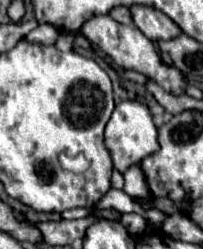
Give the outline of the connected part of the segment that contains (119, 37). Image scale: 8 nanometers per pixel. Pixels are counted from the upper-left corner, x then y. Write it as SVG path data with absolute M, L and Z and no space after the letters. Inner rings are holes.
M93 16L91 20L87 20L81 28L81 34L85 34L85 38L95 44L97 48L101 48L117 66L125 68L125 70L135 70L145 74L149 80L157 82L165 92L169 94L185 94L185 86L187 80L183 76L183 72L179 72L175 66L167 66L163 64L155 44L143 36L143 32L137 26L125 26L119 24L115 20L111 20L111 16Z

